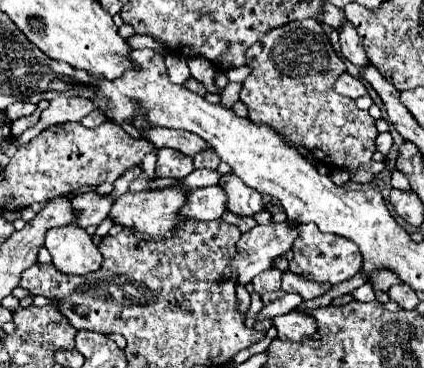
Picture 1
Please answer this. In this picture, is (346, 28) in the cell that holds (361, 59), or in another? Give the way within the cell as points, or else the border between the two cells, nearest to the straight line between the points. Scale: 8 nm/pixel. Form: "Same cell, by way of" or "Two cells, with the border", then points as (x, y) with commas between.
Same cell, by way of (351, 44)

